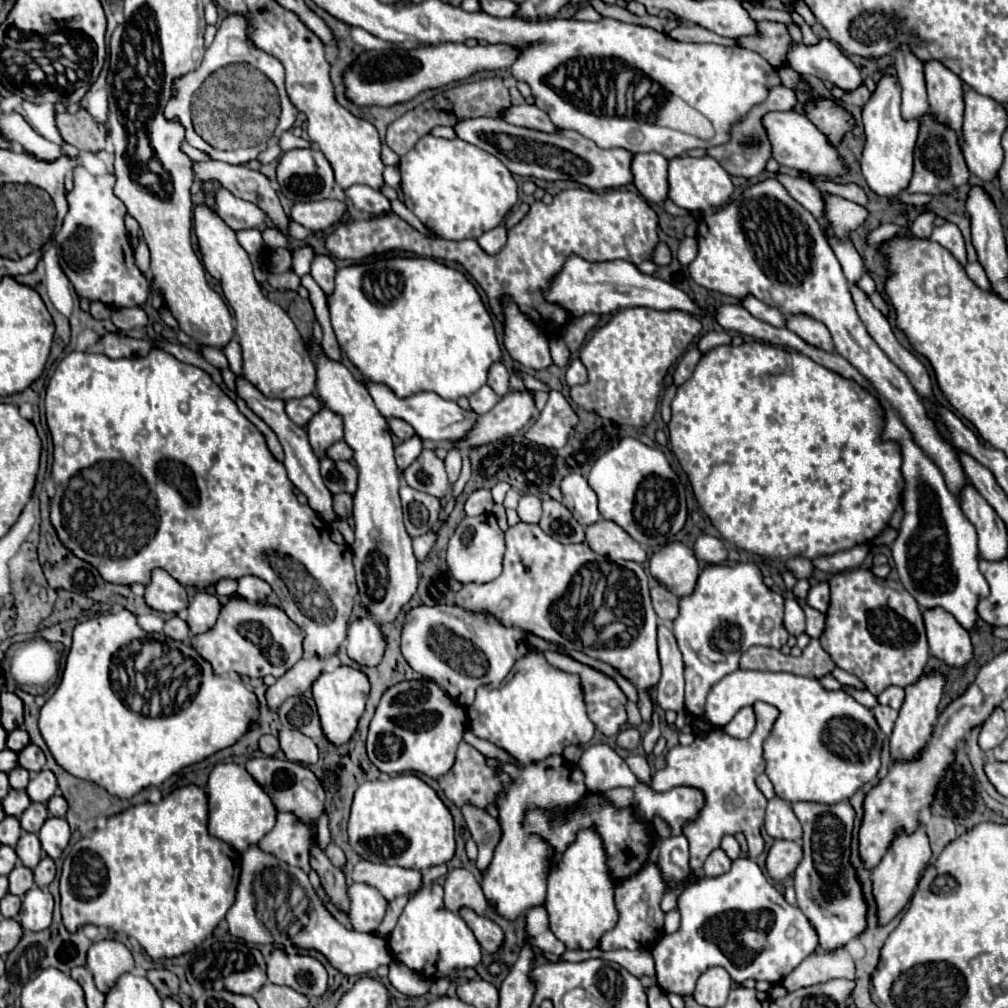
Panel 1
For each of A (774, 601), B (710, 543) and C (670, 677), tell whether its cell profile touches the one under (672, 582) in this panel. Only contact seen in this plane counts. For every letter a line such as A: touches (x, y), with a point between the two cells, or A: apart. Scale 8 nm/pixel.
A: touches (695, 584)
B: touches (695, 556)
C: apart

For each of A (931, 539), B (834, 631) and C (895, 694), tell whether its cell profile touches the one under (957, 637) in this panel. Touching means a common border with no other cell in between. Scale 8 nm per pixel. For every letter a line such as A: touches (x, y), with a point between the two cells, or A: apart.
A: touches (949, 613)
B: touches (925, 632)
C: apart

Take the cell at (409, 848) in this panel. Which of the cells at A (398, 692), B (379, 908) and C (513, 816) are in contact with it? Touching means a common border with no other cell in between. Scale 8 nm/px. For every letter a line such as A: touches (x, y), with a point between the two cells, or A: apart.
A: touches (398, 773)
B: apart
C: apart

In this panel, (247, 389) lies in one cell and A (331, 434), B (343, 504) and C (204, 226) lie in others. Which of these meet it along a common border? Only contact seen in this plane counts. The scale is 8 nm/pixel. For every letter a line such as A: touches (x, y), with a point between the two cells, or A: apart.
A: touches (311, 443)
B: touches (333, 508)
C: touches (259, 389)

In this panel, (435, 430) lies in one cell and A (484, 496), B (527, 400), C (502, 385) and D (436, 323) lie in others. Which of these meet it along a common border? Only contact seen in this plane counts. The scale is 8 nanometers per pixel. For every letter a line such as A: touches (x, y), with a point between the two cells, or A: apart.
A: apart
B: touches (470, 431)
C: apart
D: touches (412, 393)

